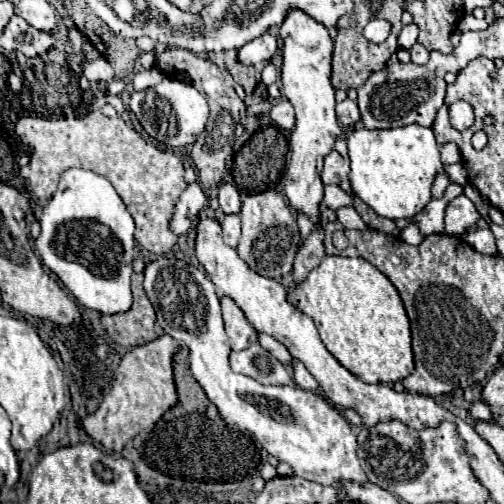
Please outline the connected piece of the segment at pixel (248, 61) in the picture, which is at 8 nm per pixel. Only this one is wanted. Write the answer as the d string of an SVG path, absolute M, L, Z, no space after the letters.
M264 33L262 37L238 49L238 63L240 65L264 65L270 61L270 57L276 51L278 51L278 37Z

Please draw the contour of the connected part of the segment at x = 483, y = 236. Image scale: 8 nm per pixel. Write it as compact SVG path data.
M477 229L474 231L474 234L463 236L463 240L475 250L485 255L494 255L498 251L490 229Z

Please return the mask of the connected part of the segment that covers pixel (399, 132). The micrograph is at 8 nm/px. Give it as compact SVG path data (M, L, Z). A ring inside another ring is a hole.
M404 125L398 129L354 129L348 135L348 155L352 161L350 183L352 191L368 203L378 215L388 219L410 219L424 205L428 205L430 187L438 173L447 173L451 182L464 185L468 182L468 173L462 162L442 165L438 143L430 127L422 125Z

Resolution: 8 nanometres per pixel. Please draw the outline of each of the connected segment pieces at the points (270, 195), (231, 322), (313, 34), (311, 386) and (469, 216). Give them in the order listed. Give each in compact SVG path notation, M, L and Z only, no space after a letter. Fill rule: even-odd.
M264 191L244 197L240 219L242 219L242 237L236 247L238 255L248 263L252 271L260 273L262 277L286 281L292 271L296 243L300 235L296 225L296 213L286 205L282 195L274 191Z
M222 297L222 317L224 317L224 327L230 337L230 347L232 351L242 351L258 341L256 329L248 323L244 311L230 299Z
M300 9L288 11L284 23L278 29L278 37L282 41L280 93L296 109L296 127L290 135L290 163L286 167L288 181L284 187L284 195L294 211L304 213L314 225L318 225L318 207L324 197L324 185L320 177L324 157L334 149L336 139L342 135L334 113L334 87L330 83L330 61L334 41L324 25L320 25L314 17Z
M300 361L294 363L294 383L298 387L302 387L302 389L308 389L308 391L316 391L318 389L318 381L310 375L310 371Z
M458 195L446 209L446 233L460 237L464 231L476 225L478 219L480 219L480 213L474 207L474 203L468 197Z

